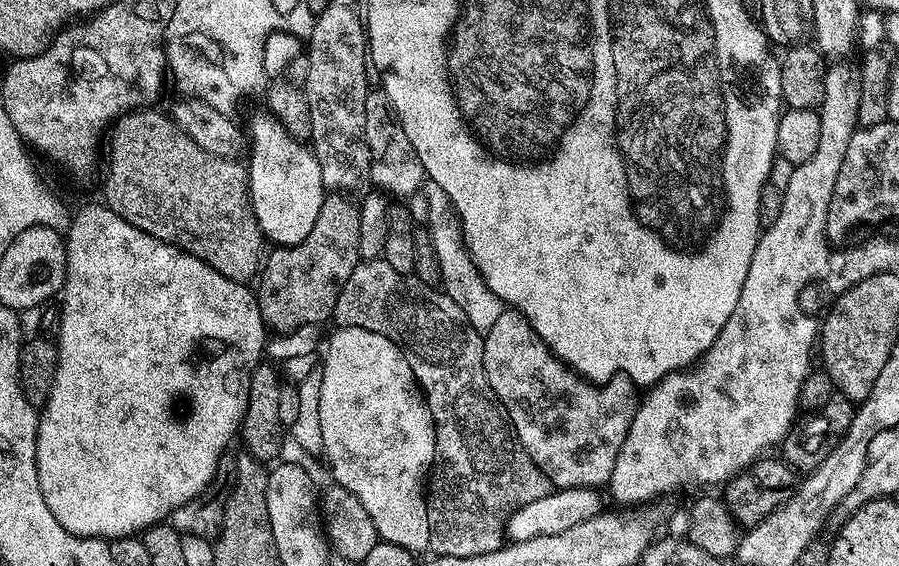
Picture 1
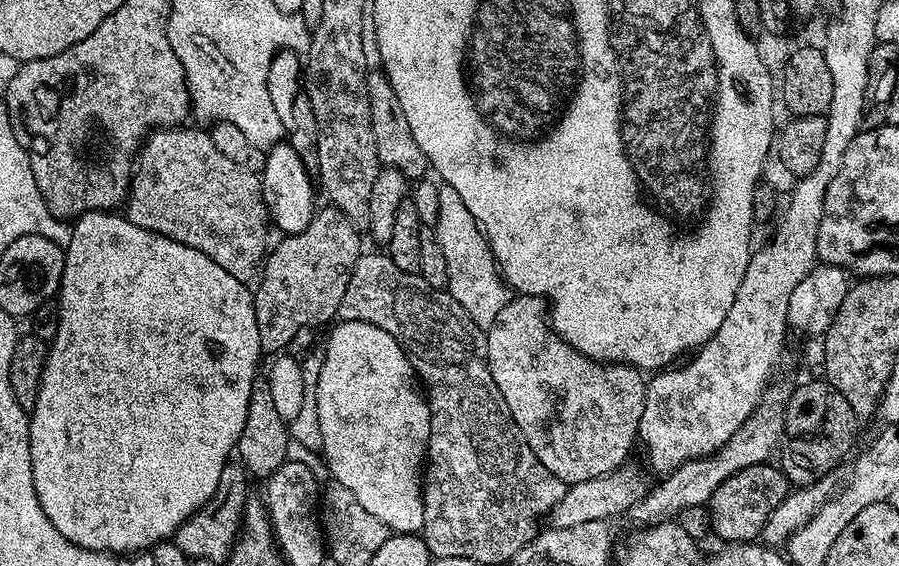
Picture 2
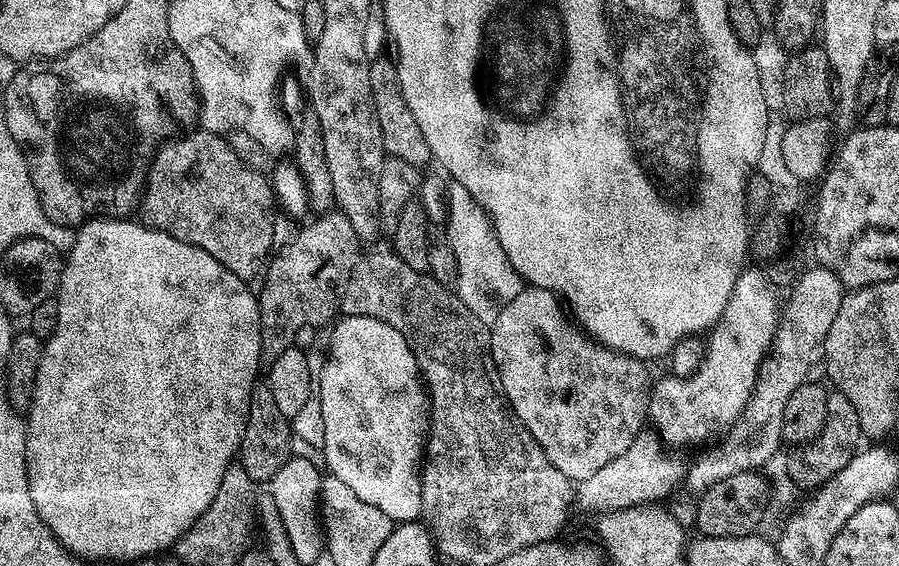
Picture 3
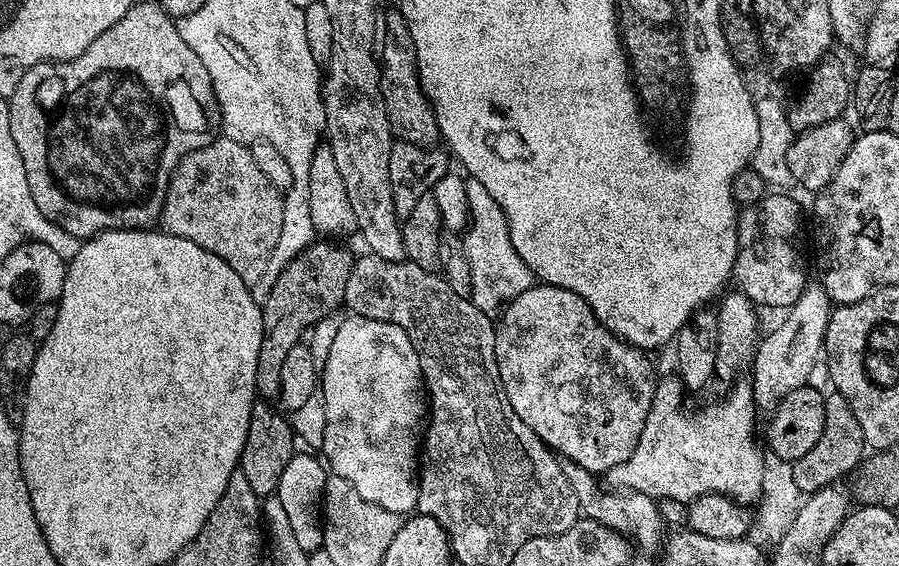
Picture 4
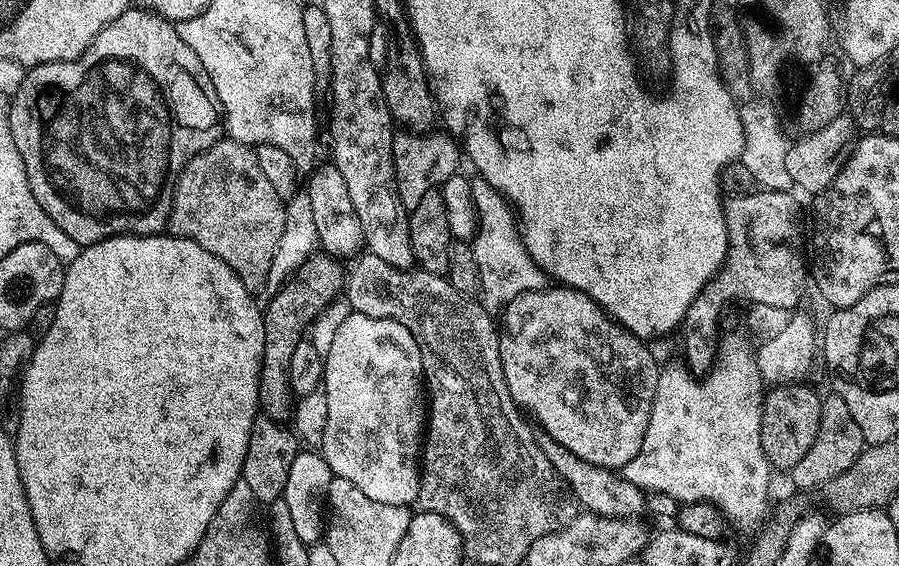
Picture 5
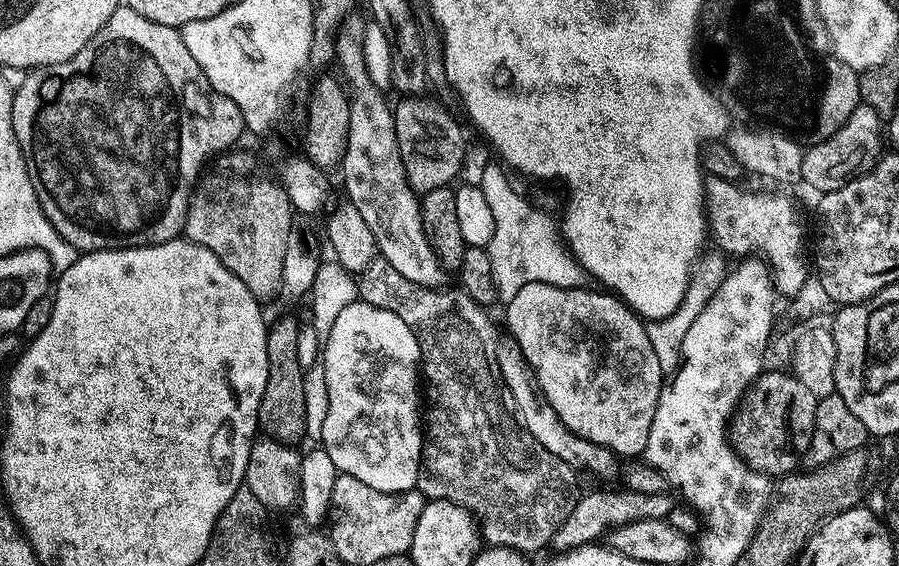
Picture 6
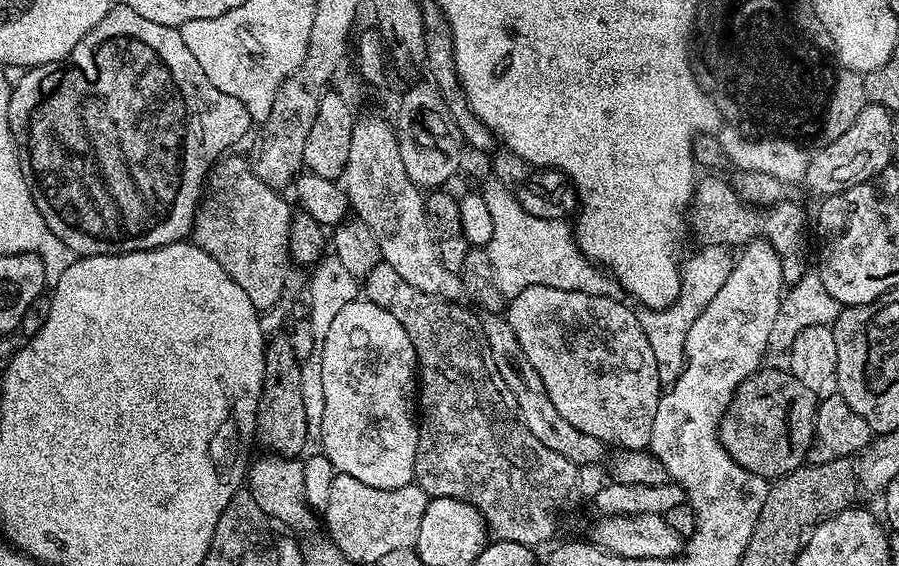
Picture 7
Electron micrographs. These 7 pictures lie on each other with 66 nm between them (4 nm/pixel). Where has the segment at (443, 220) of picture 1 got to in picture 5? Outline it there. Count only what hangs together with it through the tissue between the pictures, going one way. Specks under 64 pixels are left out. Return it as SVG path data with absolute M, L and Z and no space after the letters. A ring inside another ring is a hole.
M473 175L471 184L478 229L470 247L474 254L474 262L478 262L480 275L478 299L488 313L496 314L514 297L521 296L523 292L531 292L537 286L543 285L546 272L533 260L533 256L525 247L517 217L512 217L513 205L501 195L499 189L482 179L480 175Z

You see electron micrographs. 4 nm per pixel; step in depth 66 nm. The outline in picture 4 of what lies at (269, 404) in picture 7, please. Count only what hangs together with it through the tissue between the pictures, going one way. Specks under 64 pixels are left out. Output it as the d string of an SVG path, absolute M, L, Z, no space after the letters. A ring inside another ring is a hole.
M313 242L301 252L271 281L272 289L262 300L262 350L258 354L257 393L265 401L272 402L279 397L280 367L286 354L325 316L329 310L336 310L344 303L346 278L354 263L353 253L339 248L336 242Z

